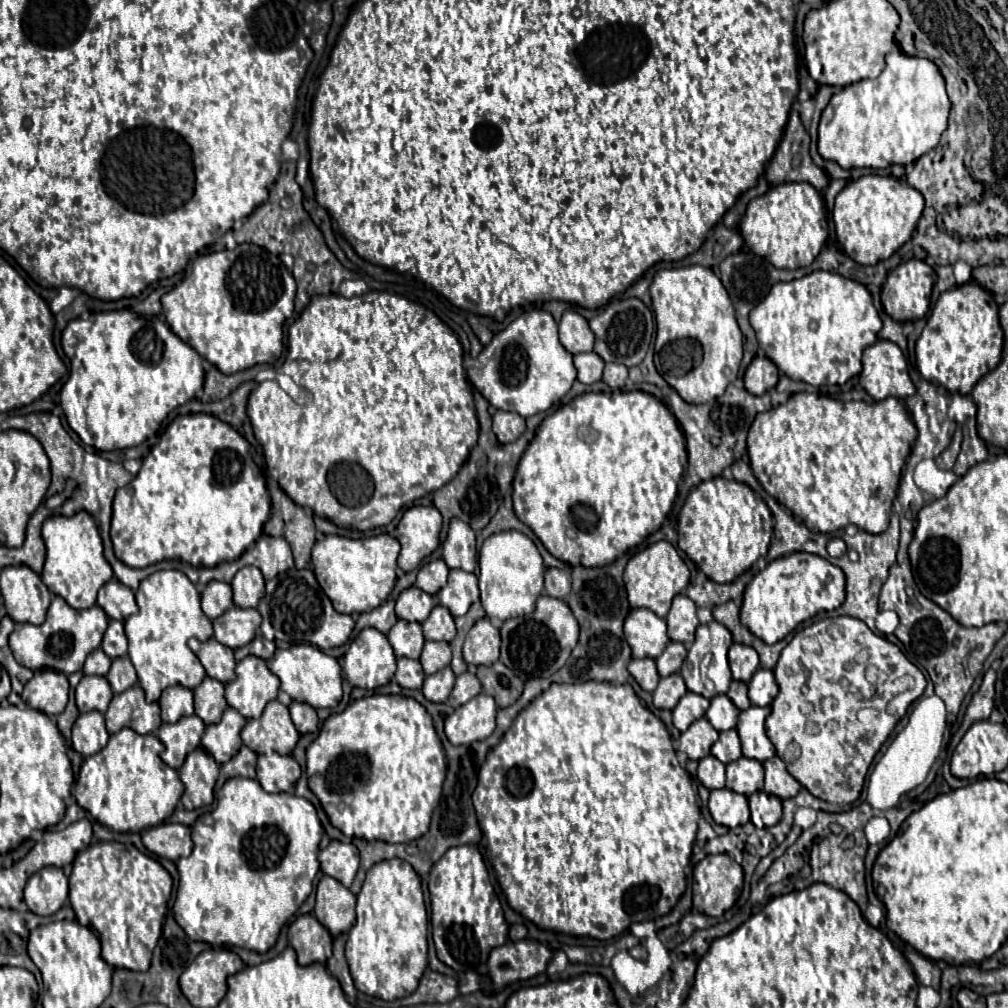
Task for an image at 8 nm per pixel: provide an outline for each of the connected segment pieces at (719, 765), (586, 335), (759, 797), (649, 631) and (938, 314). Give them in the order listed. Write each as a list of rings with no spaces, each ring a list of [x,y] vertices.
[[[712,755],[700,759],[698,779],[706,789],[722,789],[724,787],[724,763]]]
[[[574,309],[564,311],[562,319],[560,319],[560,343],[572,353],[584,353],[584,351],[592,351],[594,347],[594,333],[588,327],[588,321],[578,315]]]
[[[764,791],[753,793],[748,798],[750,819],[755,827],[761,828],[761,821],[764,827],[774,826],[782,818],[781,800]]]
[[[632,609],[624,623],[624,637],[632,649],[632,657],[656,659],[666,643],[666,621],[650,609]]]
[[[974,281],[940,295],[916,343],[916,367],[926,381],[950,393],[958,391],[960,395],[968,395],[982,375],[996,369],[1004,333],[998,323],[998,309],[988,303],[990,299],[990,293]]]

